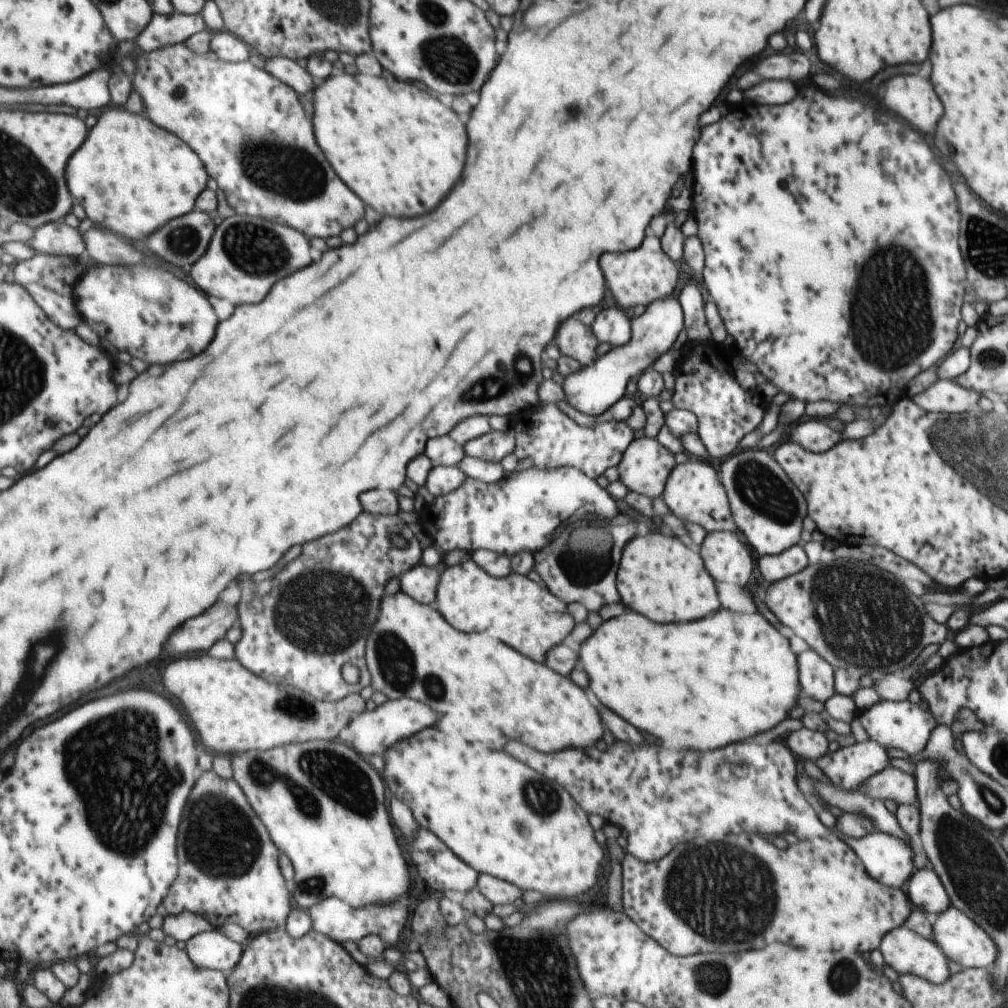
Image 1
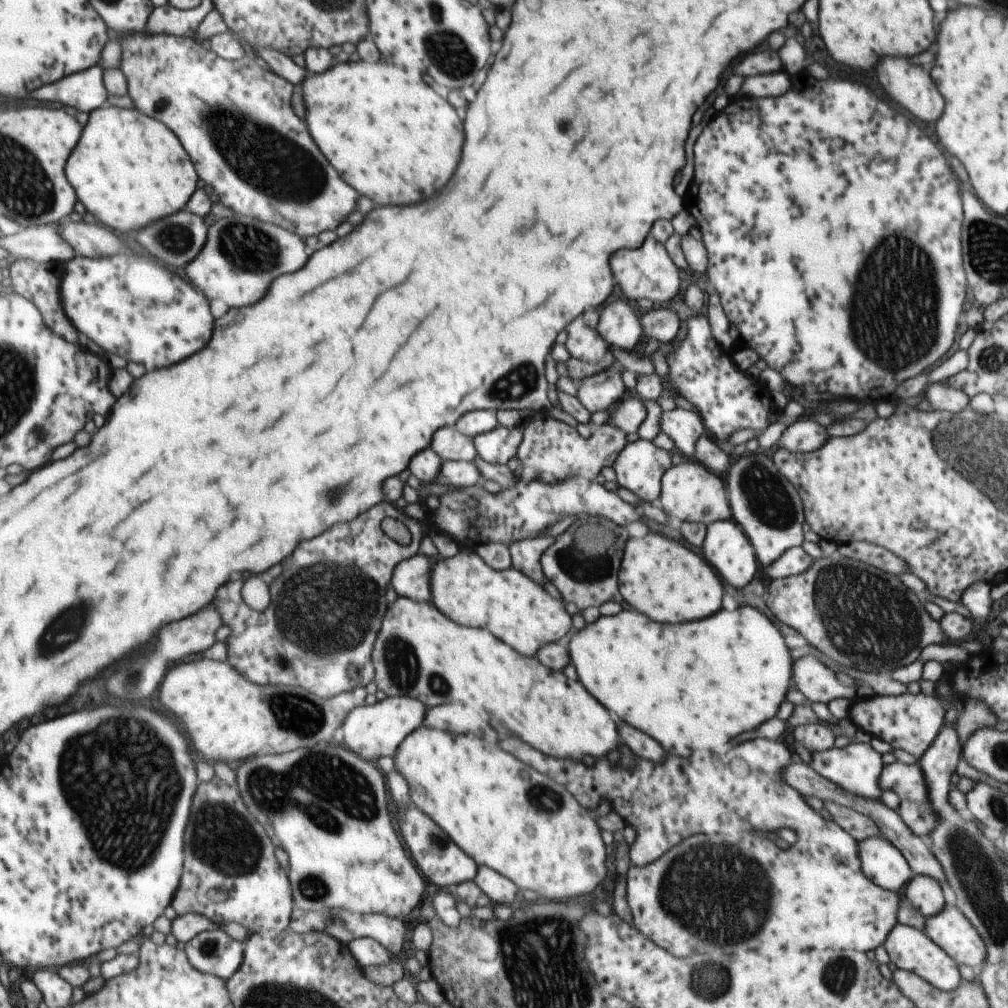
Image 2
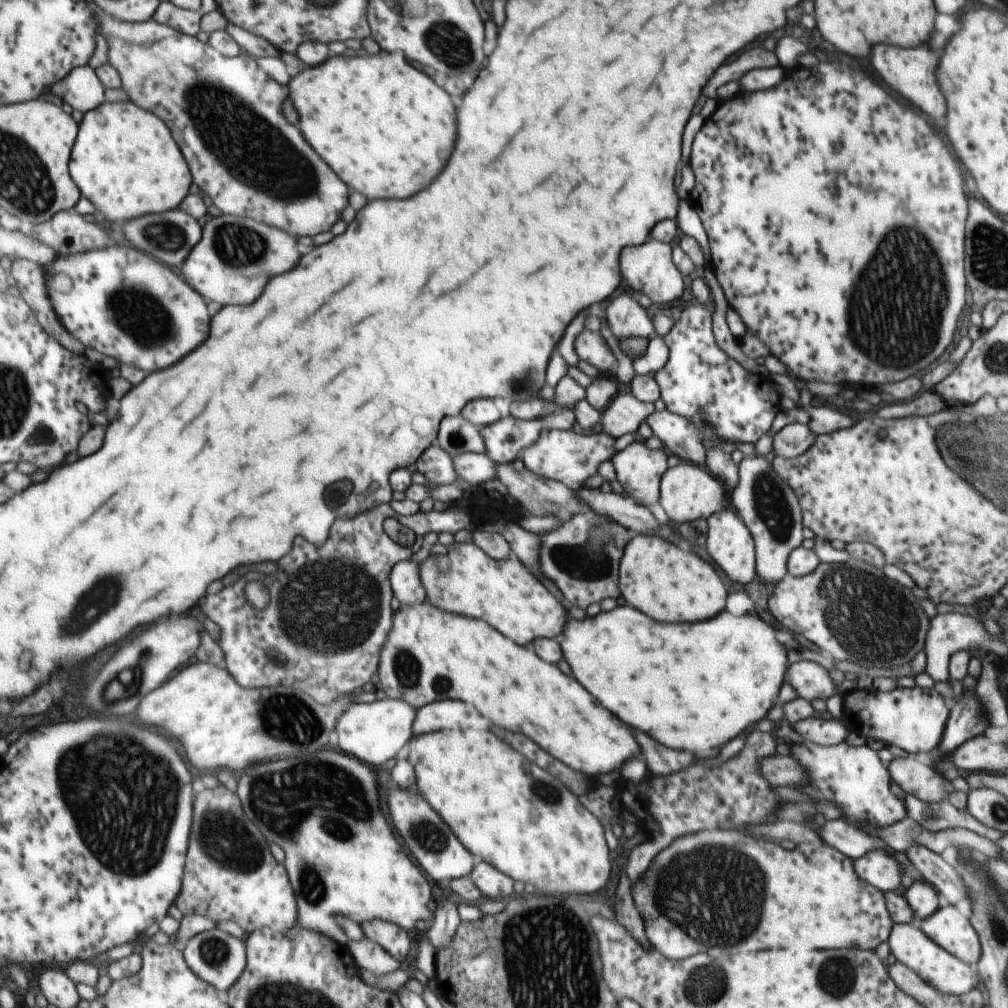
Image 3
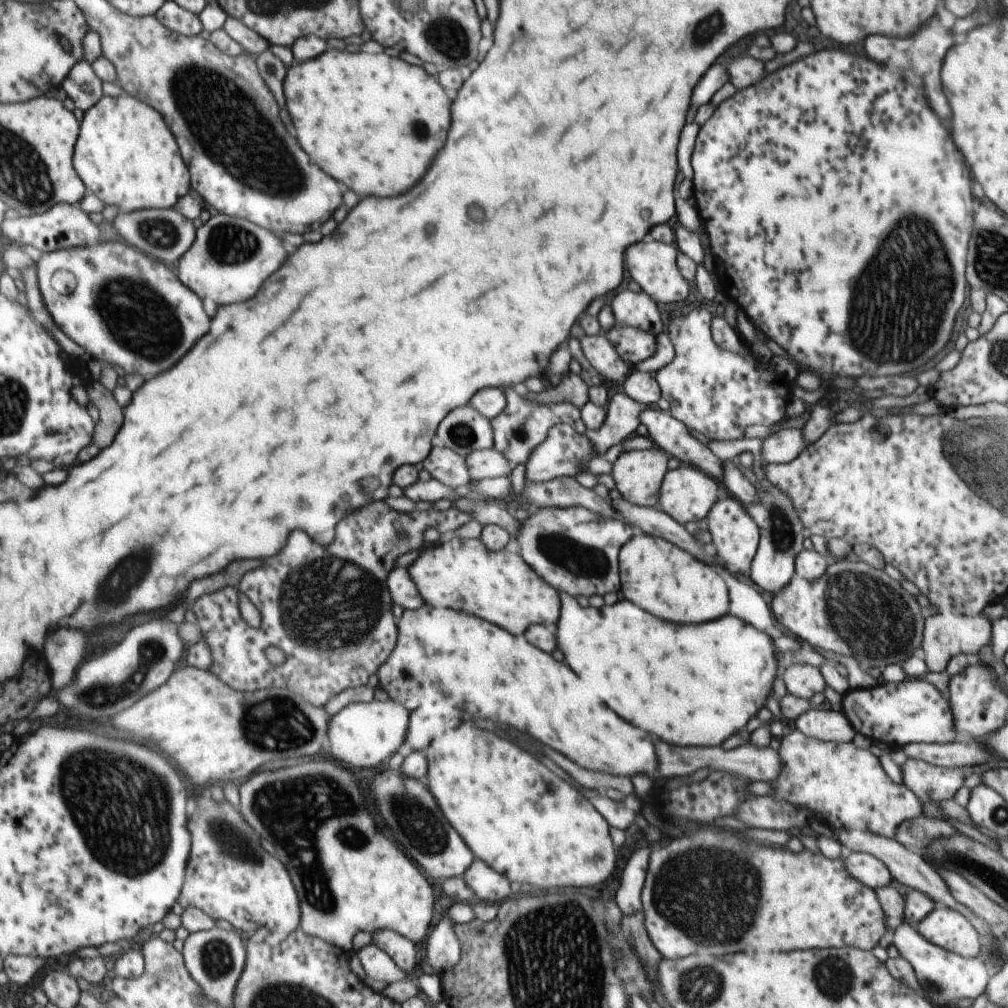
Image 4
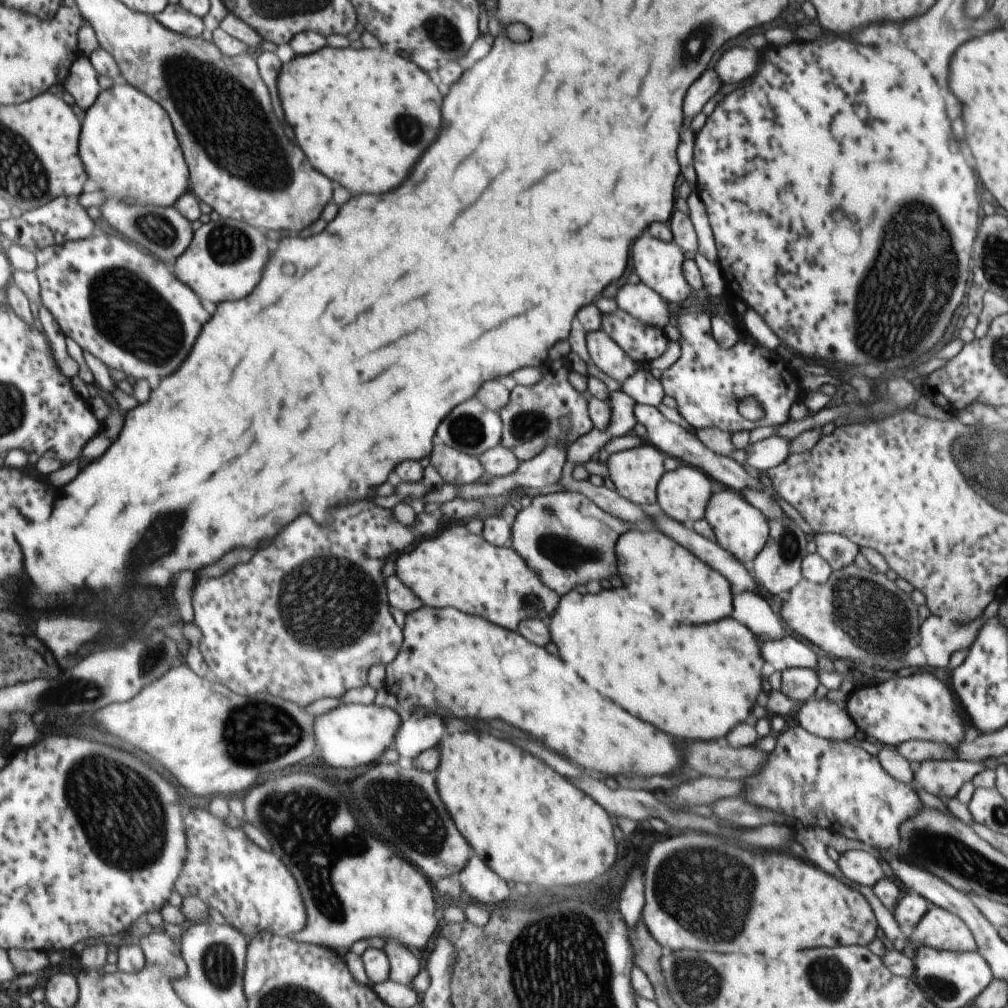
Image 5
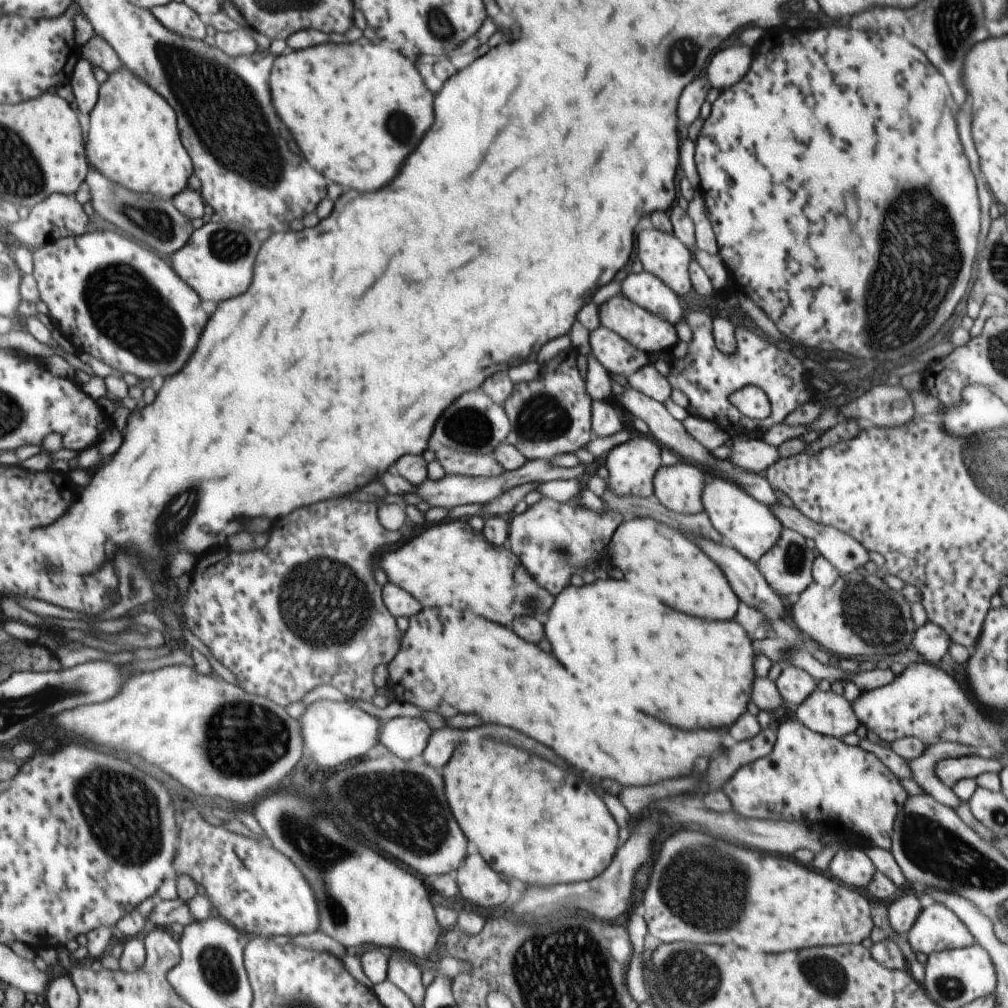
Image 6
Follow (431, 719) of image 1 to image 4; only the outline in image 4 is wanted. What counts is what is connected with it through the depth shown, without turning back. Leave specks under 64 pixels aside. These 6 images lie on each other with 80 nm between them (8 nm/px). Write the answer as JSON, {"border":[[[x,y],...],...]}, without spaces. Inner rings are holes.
{"border":[[[391,699],[349,703],[332,718],[329,726],[328,738],[333,758],[343,760],[349,768],[369,768],[381,760],[387,760],[397,750],[397,746],[404,742],[409,716],[410,711]]]}

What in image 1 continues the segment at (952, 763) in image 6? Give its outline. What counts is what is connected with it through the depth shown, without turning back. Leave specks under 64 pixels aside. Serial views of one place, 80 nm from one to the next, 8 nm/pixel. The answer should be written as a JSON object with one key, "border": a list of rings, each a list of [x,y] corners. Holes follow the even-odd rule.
{"border":[[[889,766],[867,779],[865,784],[858,784],[853,791],[864,792],[869,798],[881,802],[893,800],[896,805],[913,805],[916,802],[916,788],[912,775]]]}

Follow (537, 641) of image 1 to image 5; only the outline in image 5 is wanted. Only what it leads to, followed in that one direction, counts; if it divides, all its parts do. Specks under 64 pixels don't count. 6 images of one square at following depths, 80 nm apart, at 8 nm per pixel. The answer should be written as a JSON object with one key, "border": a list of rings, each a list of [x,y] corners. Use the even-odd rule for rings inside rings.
{"border":[[[451,526],[440,533],[435,533],[429,538],[420,540],[407,552],[396,557],[395,576],[402,584],[411,589],[411,592],[429,608],[441,607],[459,608],[461,612],[491,612],[495,618],[501,618],[503,622],[495,622],[507,630],[515,630],[519,620],[523,618],[539,618],[545,620],[547,616],[554,614],[558,606],[559,596],[531,570],[515,550],[509,546],[494,547],[487,544],[483,537],[469,533],[463,526]]]}

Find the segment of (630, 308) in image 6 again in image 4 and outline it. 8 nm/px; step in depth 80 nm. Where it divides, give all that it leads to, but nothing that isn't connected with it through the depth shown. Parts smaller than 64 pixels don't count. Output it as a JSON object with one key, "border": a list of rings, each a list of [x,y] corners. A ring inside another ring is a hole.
{"border":[[[614,324],[605,336],[617,348],[622,360],[632,366],[649,359],[657,350],[655,334],[631,326]]]}

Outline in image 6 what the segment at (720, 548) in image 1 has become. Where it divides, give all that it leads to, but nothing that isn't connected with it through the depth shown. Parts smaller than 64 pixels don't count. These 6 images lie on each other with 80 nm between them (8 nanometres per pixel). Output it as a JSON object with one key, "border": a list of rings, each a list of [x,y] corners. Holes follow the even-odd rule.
{"border":[[[709,475],[702,490],[702,510],[706,512],[711,526],[722,536],[721,543],[735,549],[742,557],[755,562],[777,543],[783,532],[781,522],[762,502],[749,498],[745,489],[734,480]]]}

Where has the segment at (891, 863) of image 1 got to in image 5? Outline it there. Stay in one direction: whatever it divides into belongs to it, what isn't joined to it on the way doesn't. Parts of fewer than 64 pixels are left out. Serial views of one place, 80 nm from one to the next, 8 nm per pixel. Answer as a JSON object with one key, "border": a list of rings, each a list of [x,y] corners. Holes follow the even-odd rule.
{"border":[[[847,850],[839,853],[835,862],[841,874],[855,884],[873,887],[879,880],[886,878],[881,864],[869,853],[862,850]]]}

